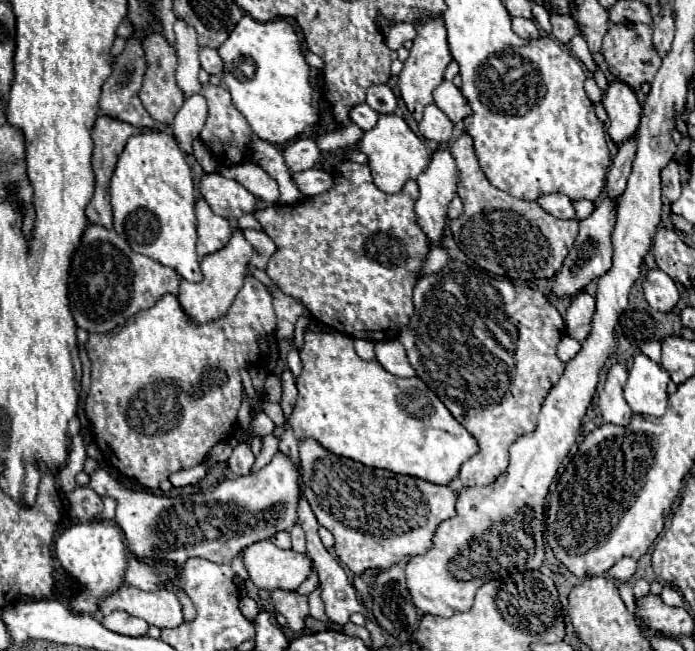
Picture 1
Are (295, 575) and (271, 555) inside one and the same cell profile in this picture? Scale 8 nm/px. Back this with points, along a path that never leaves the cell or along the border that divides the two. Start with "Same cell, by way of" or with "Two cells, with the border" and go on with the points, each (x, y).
Same cell, by way of (279, 569)

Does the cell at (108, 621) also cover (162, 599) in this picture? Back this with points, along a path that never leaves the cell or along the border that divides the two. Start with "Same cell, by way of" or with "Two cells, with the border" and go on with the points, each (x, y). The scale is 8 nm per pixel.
Two cells, with the border (100, 618), (108, 616), (115, 610), (122, 610), (131, 614), (131, 616), (142, 618), (150, 626)

